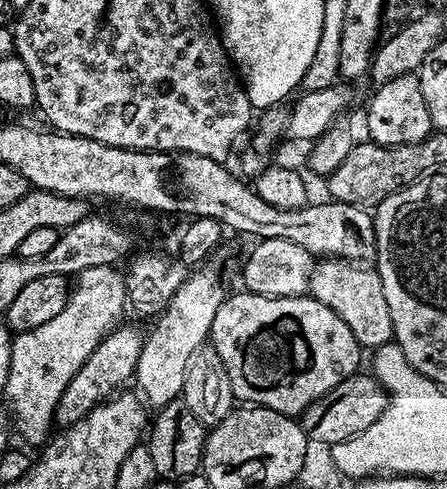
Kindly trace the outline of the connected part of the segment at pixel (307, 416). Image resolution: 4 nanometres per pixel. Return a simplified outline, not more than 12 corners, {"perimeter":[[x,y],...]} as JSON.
{"perimeter":[[357,371],[310,403],[299,422],[331,447],[366,431],[388,393]]}

